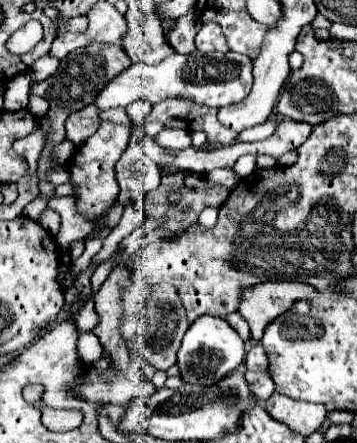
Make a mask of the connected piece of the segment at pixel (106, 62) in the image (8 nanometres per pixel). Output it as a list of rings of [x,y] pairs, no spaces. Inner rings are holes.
[[[88,44],[84,48],[74,50],[72,54],[68,54],[68,58],[60,60],[60,68],[56,70],[56,74],[52,74],[48,80],[40,82],[40,84],[32,84],[30,92],[38,94],[42,98],[46,98],[50,102],[50,110],[48,110],[48,124],[50,124],[50,132],[44,144],[44,150],[40,154],[38,160],[38,190],[40,194],[24,206],[22,214],[38,220],[40,212],[48,206],[48,200],[54,196],[54,184],[46,180],[46,174],[56,168],[56,158],[54,158],[54,148],[56,144],[66,140],[66,130],[64,130],[64,122],[72,112],[82,110],[88,104],[94,104],[98,92],[104,90],[104,86],[108,86],[120,72],[124,72],[130,66],[130,58],[128,54],[122,50],[120,44]]]

